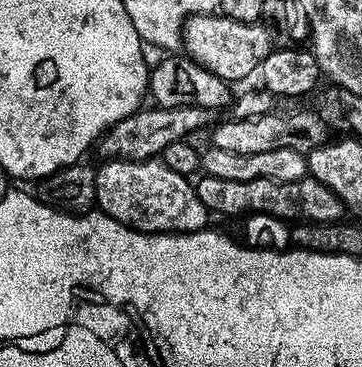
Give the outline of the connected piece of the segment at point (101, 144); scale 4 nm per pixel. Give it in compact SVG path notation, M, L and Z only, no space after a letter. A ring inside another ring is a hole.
M143 107L135 114L128 115L123 121L119 121L115 126L110 127L108 131L98 140L95 147L100 156L99 159L108 161L111 159L122 158L129 160L143 160L156 158L160 156L166 149L167 145L173 144L177 140L185 139L188 134L203 128L205 125L210 126L213 122L213 115L215 115L212 108L207 107Z

